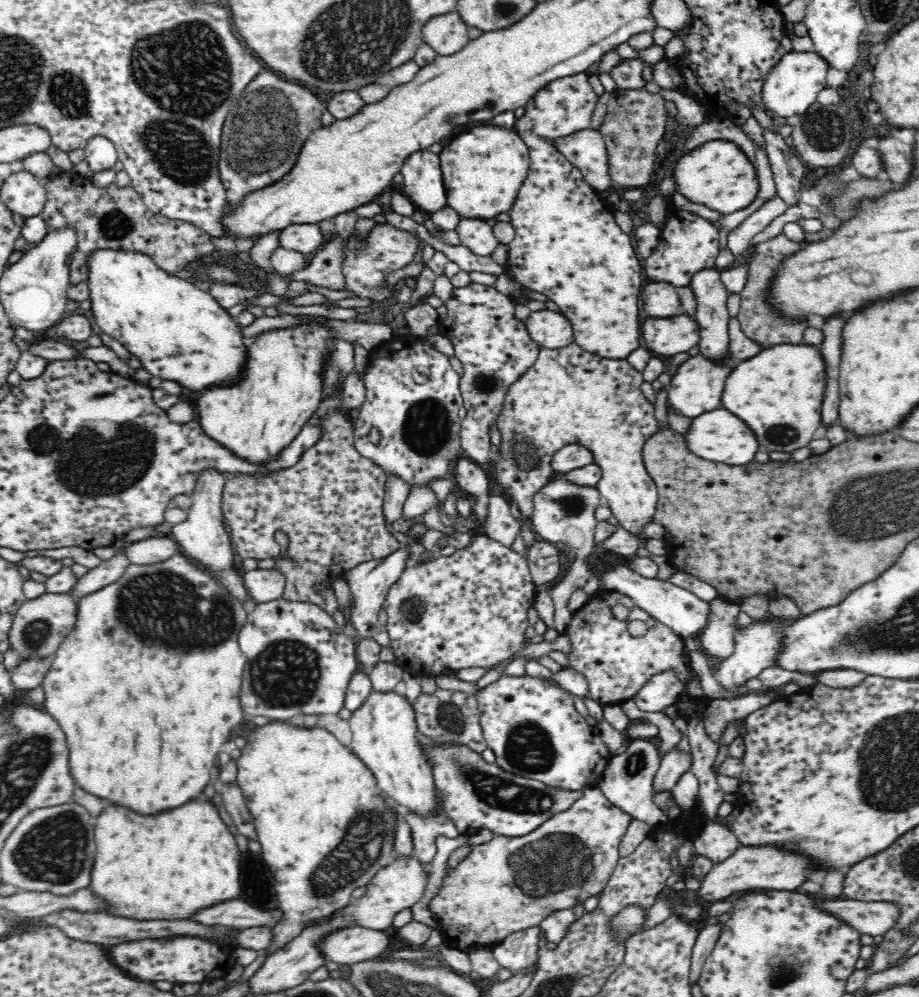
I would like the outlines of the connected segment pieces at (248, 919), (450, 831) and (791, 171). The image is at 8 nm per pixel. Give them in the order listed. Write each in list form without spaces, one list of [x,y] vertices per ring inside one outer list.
[[[228,900],[218,906],[210,906],[200,910],[198,914],[190,916],[204,926],[221,925],[229,928],[244,929],[255,926],[268,926],[274,928],[279,922],[283,912],[280,908],[266,911],[254,906],[248,906],[244,900]]]
[[[436,789],[435,791],[438,803],[440,803],[437,813],[424,817],[424,815],[418,815],[409,810],[403,816],[411,828],[413,854],[420,859],[422,865],[431,862],[437,853],[436,839],[434,838],[438,836],[456,838],[461,835],[454,821],[448,817],[448,812],[444,809],[444,798],[441,796],[440,790]]]
[[[764,131],[766,139],[767,157],[773,172],[777,195],[784,200],[787,206],[794,206],[802,198],[802,176],[807,166],[792,151],[789,140],[780,133]]]

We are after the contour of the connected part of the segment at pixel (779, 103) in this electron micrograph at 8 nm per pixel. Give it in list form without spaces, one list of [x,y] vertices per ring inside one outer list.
[[[816,52],[787,53],[782,61],[773,68],[764,84],[762,101],[770,117],[780,116],[788,120],[790,117],[803,114],[816,103],[818,92],[827,86],[826,76],[831,67]]]

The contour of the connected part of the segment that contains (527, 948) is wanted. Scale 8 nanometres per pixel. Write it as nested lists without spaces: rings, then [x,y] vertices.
[[[530,926],[502,938],[492,950],[499,966],[508,969],[512,975],[530,970],[538,962],[539,935],[540,927]]]

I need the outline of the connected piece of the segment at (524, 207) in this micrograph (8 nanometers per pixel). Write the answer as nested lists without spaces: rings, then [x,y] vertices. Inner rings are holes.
[[[586,72],[550,82],[538,90],[525,105],[526,113],[514,130],[529,150],[529,174],[520,188],[517,200],[507,212],[514,227],[514,240],[508,244],[507,274],[525,292],[542,292],[555,302],[573,328],[574,342],[586,352],[602,358],[624,360],[642,346],[640,330],[640,290],[643,263],[632,247],[632,240],[617,224],[604,194],[585,182],[581,172],[558,150],[556,140],[584,129],[590,129],[598,95],[589,84]]]

